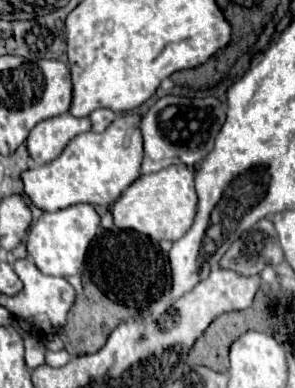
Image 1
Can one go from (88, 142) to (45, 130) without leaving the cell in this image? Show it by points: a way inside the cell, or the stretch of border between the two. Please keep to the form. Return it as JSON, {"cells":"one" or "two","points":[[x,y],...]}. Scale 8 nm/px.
{"cells":"two","points":[[34,165],[42,166],[50,163],[50,161],[54,161],[54,159],[57,159],[62,154],[66,145],[76,135],[92,130]]}

